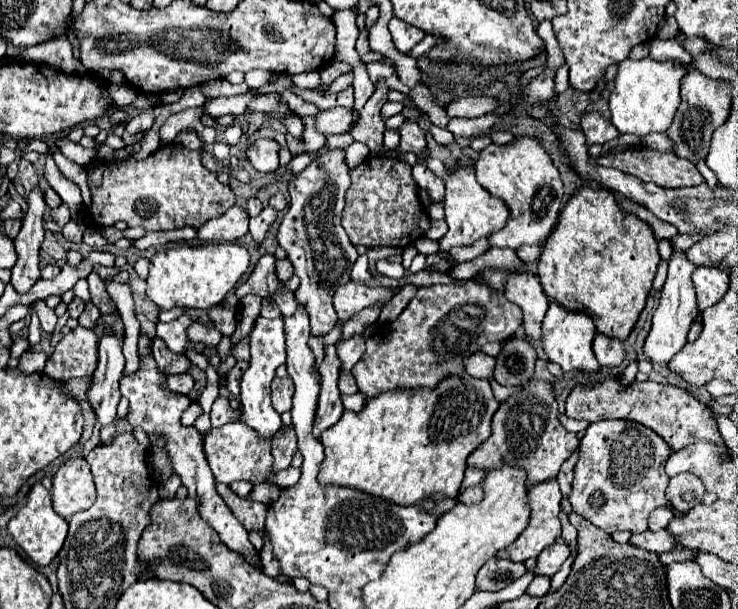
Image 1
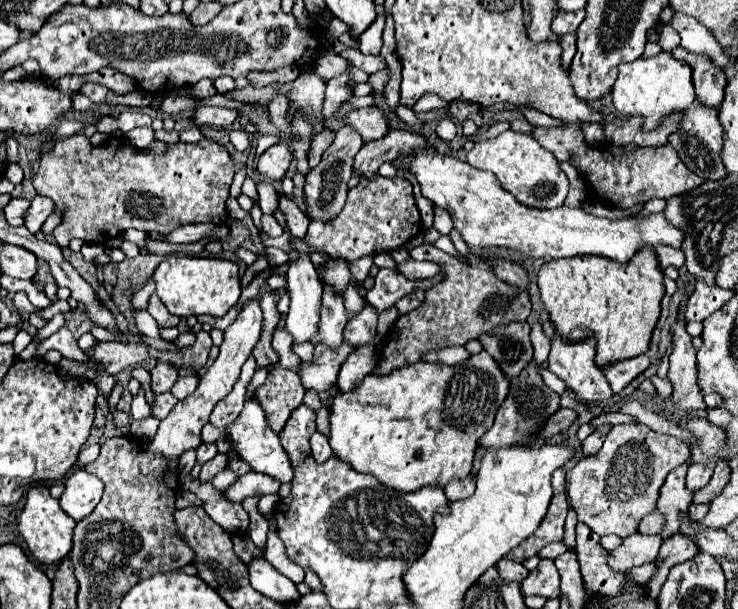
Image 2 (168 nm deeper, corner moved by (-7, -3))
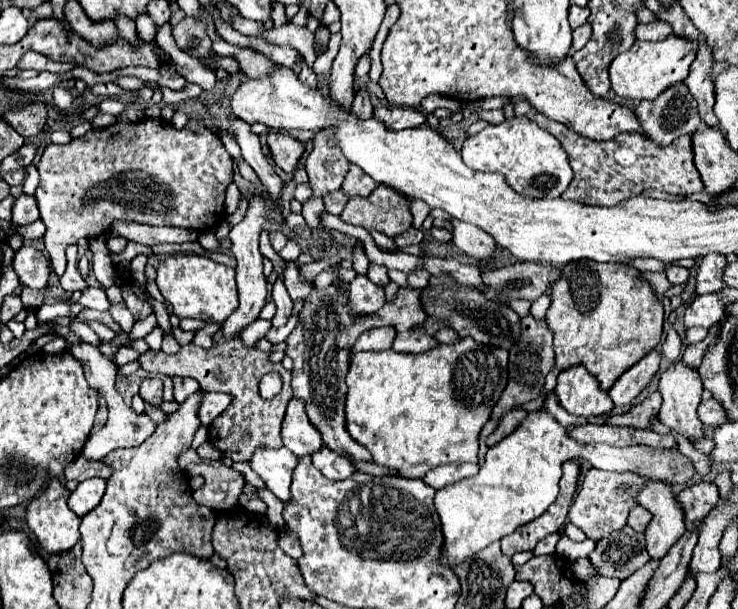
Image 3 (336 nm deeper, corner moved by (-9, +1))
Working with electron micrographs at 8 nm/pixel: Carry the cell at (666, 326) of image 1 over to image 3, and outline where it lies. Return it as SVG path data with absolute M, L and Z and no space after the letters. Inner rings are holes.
M681 358L675 360L669 370L665 370L661 374L661 380L659 380L659 392L663 396L663 404L661 404L661 410L659 410L659 420L677 430L679 434L687 436L691 442L701 438L703 436L703 424L697 416L697 406L701 402L701 394L703 394L703 382L701 382L701 376L697 372L697 368L685 364Z

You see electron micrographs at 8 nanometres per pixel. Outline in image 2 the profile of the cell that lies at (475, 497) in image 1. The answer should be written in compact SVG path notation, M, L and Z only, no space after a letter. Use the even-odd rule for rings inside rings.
M467 476L463 480L457 480L457 478L449 480L445 484L443 492L445 492L445 496L449 500L463 500L463 498L467 498L467 496L473 494L473 488L475 488L475 480L473 480L473 476Z

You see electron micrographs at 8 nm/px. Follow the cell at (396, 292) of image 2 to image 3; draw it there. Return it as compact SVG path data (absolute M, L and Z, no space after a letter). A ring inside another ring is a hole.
M371 264L371 266L369 266L367 278L369 278L371 282L375 282L377 286L387 286L387 284L391 282L391 278L387 276L387 268L383 268L383 266L377 266L377 264Z

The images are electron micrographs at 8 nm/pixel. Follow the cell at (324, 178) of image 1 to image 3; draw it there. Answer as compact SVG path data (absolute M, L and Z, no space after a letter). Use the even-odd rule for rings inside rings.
M357 92L355 100L353 100L353 106L351 106L351 112L353 112L359 120L373 116L373 104L371 104L371 98L369 98L367 92Z

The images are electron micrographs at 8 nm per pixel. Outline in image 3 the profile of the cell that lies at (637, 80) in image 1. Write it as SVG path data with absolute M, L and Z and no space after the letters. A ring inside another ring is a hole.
M671 34L669 38L659 40L659 42L637 40L629 52L619 54L611 62L611 68L609 68L611 88L621 98L657 100L661 96L661 92L665 92L667 88L685 82L685 78L689 76L689 68L695 60L695 54L697 54L695 42L687 42L685 38L679 38L675 34Z

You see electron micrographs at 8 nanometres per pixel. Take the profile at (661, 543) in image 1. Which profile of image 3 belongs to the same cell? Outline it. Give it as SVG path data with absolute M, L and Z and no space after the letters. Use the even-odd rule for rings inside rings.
M625 526L623 530L615 530L607 538L597 542L597 548L589 554L589 560L597 568L599 576L625 580L649 562L645 536L631 530L629 526Z

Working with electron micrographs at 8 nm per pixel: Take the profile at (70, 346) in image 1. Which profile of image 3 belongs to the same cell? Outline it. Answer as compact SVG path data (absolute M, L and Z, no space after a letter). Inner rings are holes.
M241 338L225 340L209 350L197 344L185 344L177 354L165 354L163 350L147 350L137 358L141 368L149 374L167 374L167 376L191 376L201 384L201 390L215 390L233 394L235 402L225 410L209 428L209 442L221 450L223 456L229 456L233 462L251 460L251 454L257 446L273 446L281 448L281 422L285 418L285 410L289 400L293 398L291 390L291 372L283 368L281 362L269 362L265 352L259 350L243 350ZM279 372L283 376L283 390L271 400L263 400L259 396L259 382L265 374Z

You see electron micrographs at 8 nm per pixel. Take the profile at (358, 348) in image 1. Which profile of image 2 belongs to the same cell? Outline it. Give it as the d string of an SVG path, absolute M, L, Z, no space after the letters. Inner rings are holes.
M365 304L365 308L347 322L343 334L345 334L345 340L349 344L353 344L355 348L365 344L365 342L371 342L377 334L377 310L373 310L373 306Z

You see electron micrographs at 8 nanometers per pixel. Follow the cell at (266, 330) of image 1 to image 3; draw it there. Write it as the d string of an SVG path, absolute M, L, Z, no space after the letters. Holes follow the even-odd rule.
M259 446L251 458L251 468L259 474L265 486L283 502L287 502L291 476L297 466L297 456L287 448L263 448Z

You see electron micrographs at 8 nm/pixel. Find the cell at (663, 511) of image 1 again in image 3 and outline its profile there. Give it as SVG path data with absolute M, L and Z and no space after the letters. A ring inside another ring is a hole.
M635 506L635 508L631 508L631 514L629 514L627 524L629 524L633 530L645 532L645 528L647 528L649 522L651 522L651 514L649 514L643 506Z

